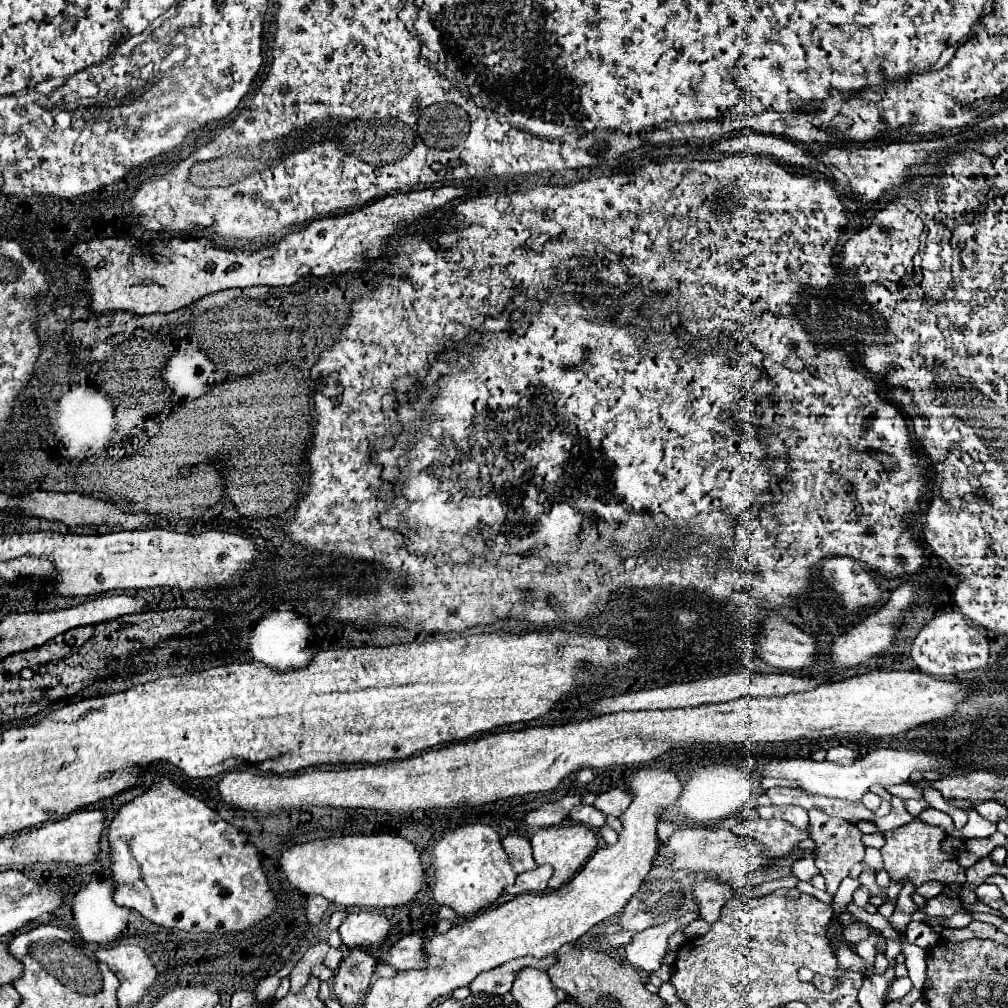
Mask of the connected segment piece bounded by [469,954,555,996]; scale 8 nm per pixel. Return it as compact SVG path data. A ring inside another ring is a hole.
M551 954L549 958L541 958L541 960L535 960L535 958L519 958L519 960L513 960L513 962L507 962L505 966L499 966L499 968L493 968L489 972L481 972L471 984L469 984L469 990L471 994L507 994L509 988L511 988L511 982L513 982L513 976L517 970L525 968L525 966L533 966L533 968L539 968L539 970L547 970L551 966L551 962L555 960L555 954Z

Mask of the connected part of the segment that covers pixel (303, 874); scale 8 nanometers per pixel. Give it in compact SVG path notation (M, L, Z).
M331 836L287 848L279 866L291 886L305 894L319 894L339 906L387 908L401 906L415 898L425 882L423 866L415 846L401 836Z

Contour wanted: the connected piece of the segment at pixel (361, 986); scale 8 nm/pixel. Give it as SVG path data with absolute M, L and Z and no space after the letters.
M363 948L349 950L349 954L341 960L333 976L333 992L339 998L339 1002L347 1006L361 1002L361 998L367 992L375 962L377 960L373 958L373 954L369 954Z

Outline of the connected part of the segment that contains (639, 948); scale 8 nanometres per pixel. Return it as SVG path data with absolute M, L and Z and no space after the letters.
M699 910L687 912L681 918L651 926L649 930L641 930L633 936L633 942L625 946L625 958L631 966L645 970L645 972L655 972L661 966L661 958L667 952L667 942L669 936L675 932L683 932L689 922L699 918Z

